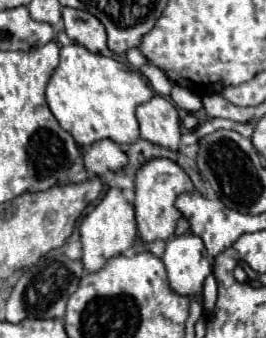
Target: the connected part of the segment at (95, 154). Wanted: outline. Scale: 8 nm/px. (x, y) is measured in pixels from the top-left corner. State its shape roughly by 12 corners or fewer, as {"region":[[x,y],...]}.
{"region":[[113,140],[85,150],[85,168],[103,176],[125,168],[127,154]]}

